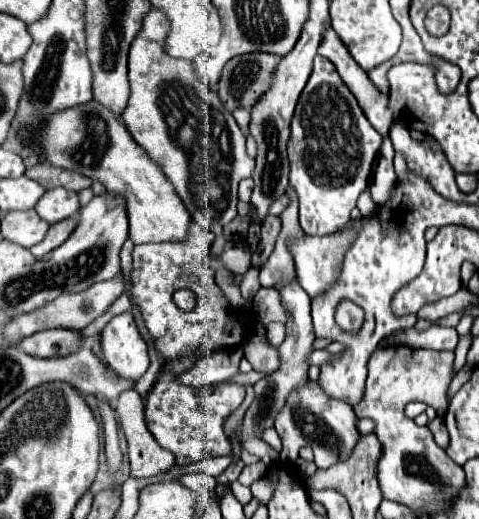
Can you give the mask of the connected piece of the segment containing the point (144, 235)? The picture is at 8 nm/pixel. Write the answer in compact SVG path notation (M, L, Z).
M91 101L91 105L81 105L79 109L69 109L67 113L55 113L51 121L47 123L47 133L43 133L43 145L47 145L47 163L63 169L77 171L81 175L91 177L93 181L99 179L107 191L115 191L121 195L127 203L127 215L129 215L129 237L135 245L141 243L163 243L163 241L187 241L189 237L189 225L191 215L187 213L183 201L175 197L175 191L171 189L171 183L163 173L159 173L159 167L131 141L127 127L121 121L115 121L107 109L103 109L97 101Z

